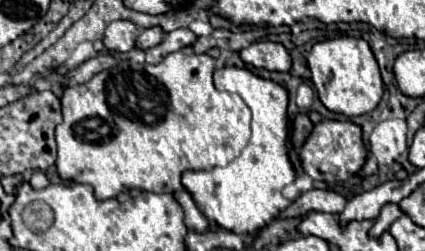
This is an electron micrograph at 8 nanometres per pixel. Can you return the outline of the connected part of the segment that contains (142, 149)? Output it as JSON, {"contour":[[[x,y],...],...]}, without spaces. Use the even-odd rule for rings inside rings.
{"contour":[[[182,52],[168,54],[160,64],[130,64],[124,62],[116,68],[98,72],[88,84],[66,88],[62,102],[62,124],[56,126],[56,170],[62,180],[78,184],[90,184],[96,200],[116,198],[122,190],[138,188],[148,192],[176,192],[184,190],[180,184],[180,172],[184,170],[212,170],[214,166],[230,164],[250,140],[250,108],[238,94],[220,92],[212,84],[212,72],[216,60],[208,54],[186,56]],[[110,86],[128,86],[128,96],[156,96],[158,118],[154,124],[130,120],[122,112],[108,104]]]}

